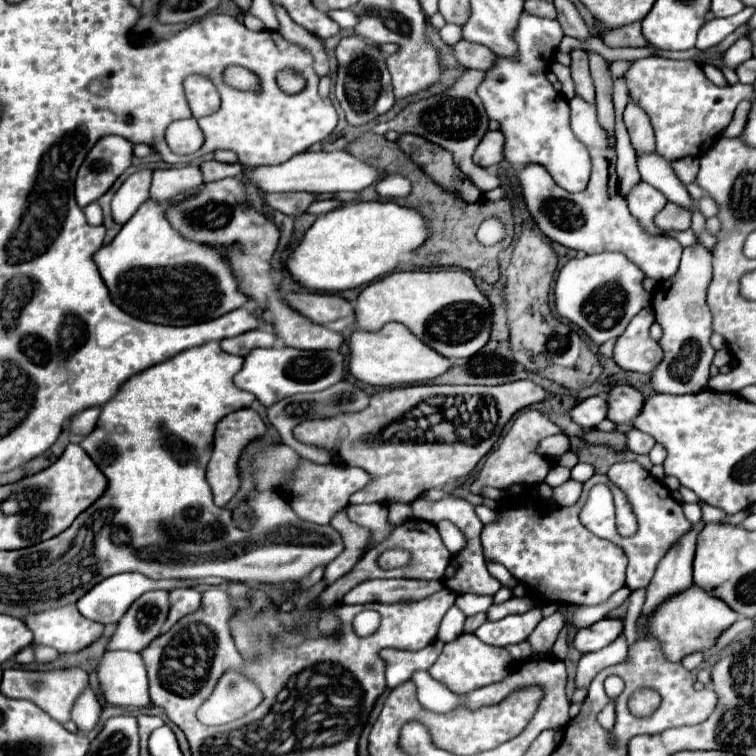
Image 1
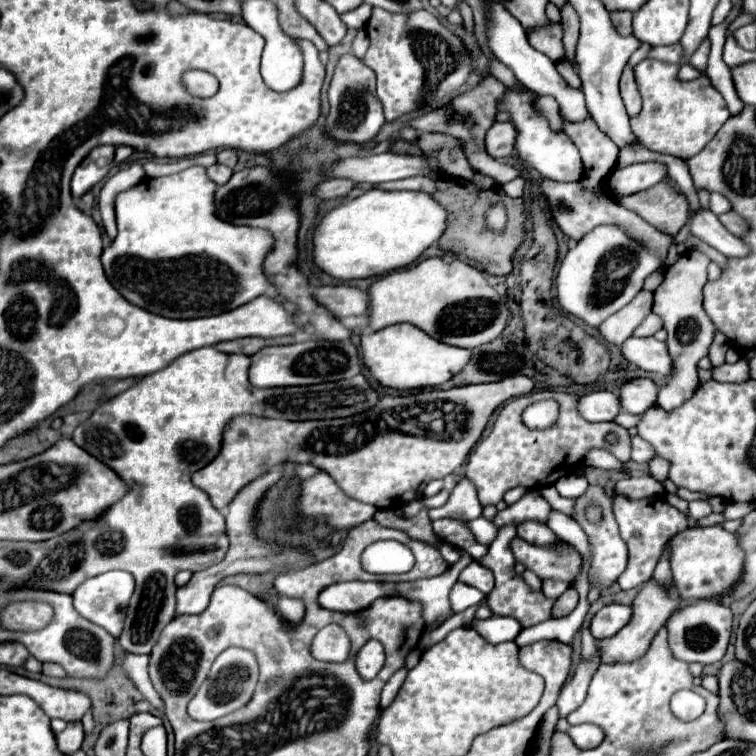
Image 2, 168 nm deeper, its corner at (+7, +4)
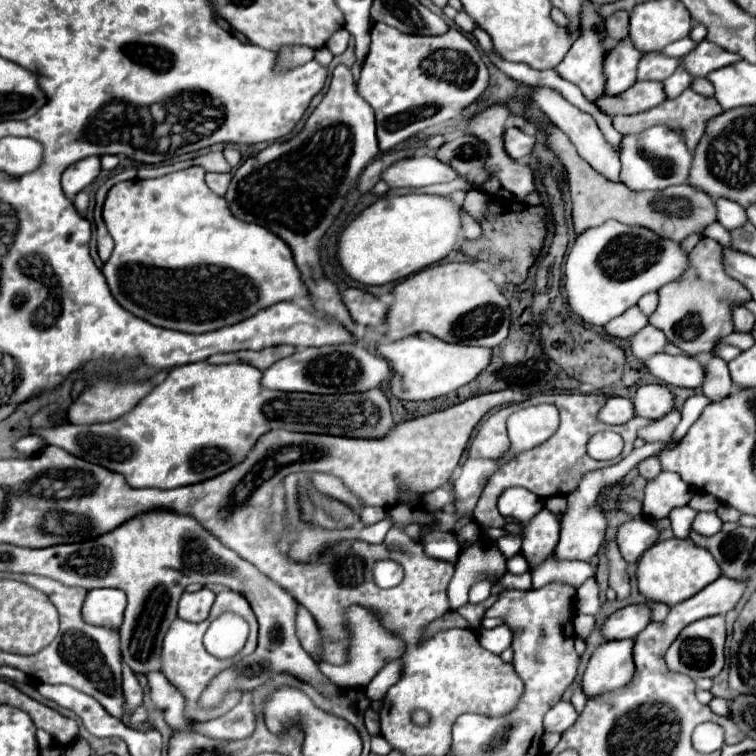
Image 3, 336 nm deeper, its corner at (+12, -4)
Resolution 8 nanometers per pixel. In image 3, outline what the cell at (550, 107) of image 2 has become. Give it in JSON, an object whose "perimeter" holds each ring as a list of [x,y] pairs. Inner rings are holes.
{"perimeter":[[[528,108],[526,118],[530,122],[536,122],[542,126],[542,130],[548,134],[548,146],[556,152],[556,156],[560,158],[560,162],[564,164],[564,168],[568,172],[568,184],[570,184],[570,194],[572,194],[572,222],[574,222],[576,234],[582,234],[586,228],[600,226],[606,220],[614,218],[624,224],[636,224],[636,226],[650,228],[656,234],[660,234],[662,238],[682,242],[690,234],[704,234],[706,226],[716,222],[716,204],[706,192],[702,192],[690,184],[664,188],[660,192],[632,192],[628,186],[608,182],[594,168],[590,168],[578,156],[578,152],[576,152],[574,144],[568,140],[568,136],[564,136],[564,132],[560,132],[560,128],[556,128],[540,110]],[[678,200],[686,200],[688,210],[682,210],[678,206],[680,204]]]}

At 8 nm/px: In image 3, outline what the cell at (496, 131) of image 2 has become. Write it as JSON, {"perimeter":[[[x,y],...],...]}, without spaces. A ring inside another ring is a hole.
{"perimeter":[[[514,126],[508,128],[506,134],[504,134],[506,152],[508,152],[514,160],[520,160],[520,158],[532,154],[534,144],[536,144],[536,138],[534,138],[534,136],[528,136],[528,134],[524,134],[520,128],[514,128]]]}

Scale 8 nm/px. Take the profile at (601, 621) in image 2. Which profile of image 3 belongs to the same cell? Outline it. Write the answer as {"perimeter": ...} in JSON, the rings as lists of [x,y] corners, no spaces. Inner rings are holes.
{"perimeter":[[[630,604],[626,608],[620,608],[604,622],[604,638],[606,640],[624,640],[634,638],[640,634],[652,620],[650,606],[644,604]]]}

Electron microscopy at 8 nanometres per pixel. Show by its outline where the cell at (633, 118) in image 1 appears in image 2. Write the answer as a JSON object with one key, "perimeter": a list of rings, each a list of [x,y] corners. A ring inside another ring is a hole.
{"perimeter":[[[625,66],[623,76],[621,76],[621,96],[627,108],[629,116],[637,116],[641,112],[641,96],[637,92],[637,84],[633,78],[633,68]]]}

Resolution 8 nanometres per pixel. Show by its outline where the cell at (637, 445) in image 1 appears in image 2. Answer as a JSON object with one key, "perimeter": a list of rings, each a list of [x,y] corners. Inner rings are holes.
{"perimeter":[[[633,436],[631,438],[631,444],[633,444],[631,460],[635,460],[635,462],[649,462],[655,456],[653,446],[647,440],[643,440],[641,436]]]}

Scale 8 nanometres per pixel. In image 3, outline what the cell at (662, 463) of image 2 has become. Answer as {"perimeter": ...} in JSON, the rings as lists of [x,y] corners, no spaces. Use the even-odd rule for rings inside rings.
{"perimeter":[[[662,472],[646,486],[642,514],[652,522],[658,522],[662,518],[668,518],[674,508],[686,506],[694,494],[696,490],[688,486],[676,472]]]}

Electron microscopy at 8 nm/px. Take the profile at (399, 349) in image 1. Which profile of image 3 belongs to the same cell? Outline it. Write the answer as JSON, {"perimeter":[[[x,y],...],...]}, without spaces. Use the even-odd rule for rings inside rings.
{"perimeter":[[[414,334],[398,342],[380,342],[378,354],[392,366],[392,392],[402,400],[432,400],[472,382],[492,360],[490,348],[448,344],[432,334]]]}

